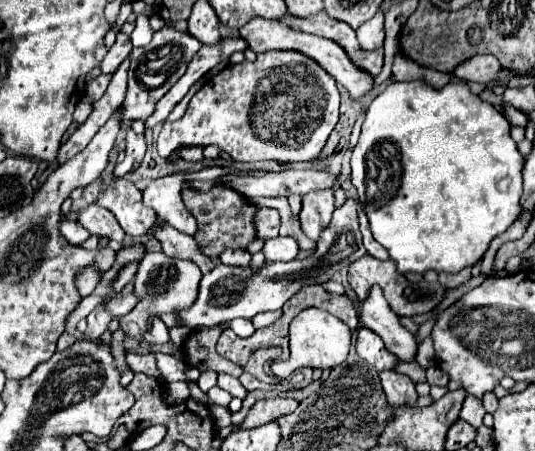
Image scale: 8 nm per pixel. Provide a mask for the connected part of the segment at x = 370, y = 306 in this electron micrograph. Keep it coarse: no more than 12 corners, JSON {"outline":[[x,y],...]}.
{"outline":[[378,286],[354,308],[398,360],[414,360],[416,338],[400,326]]}

